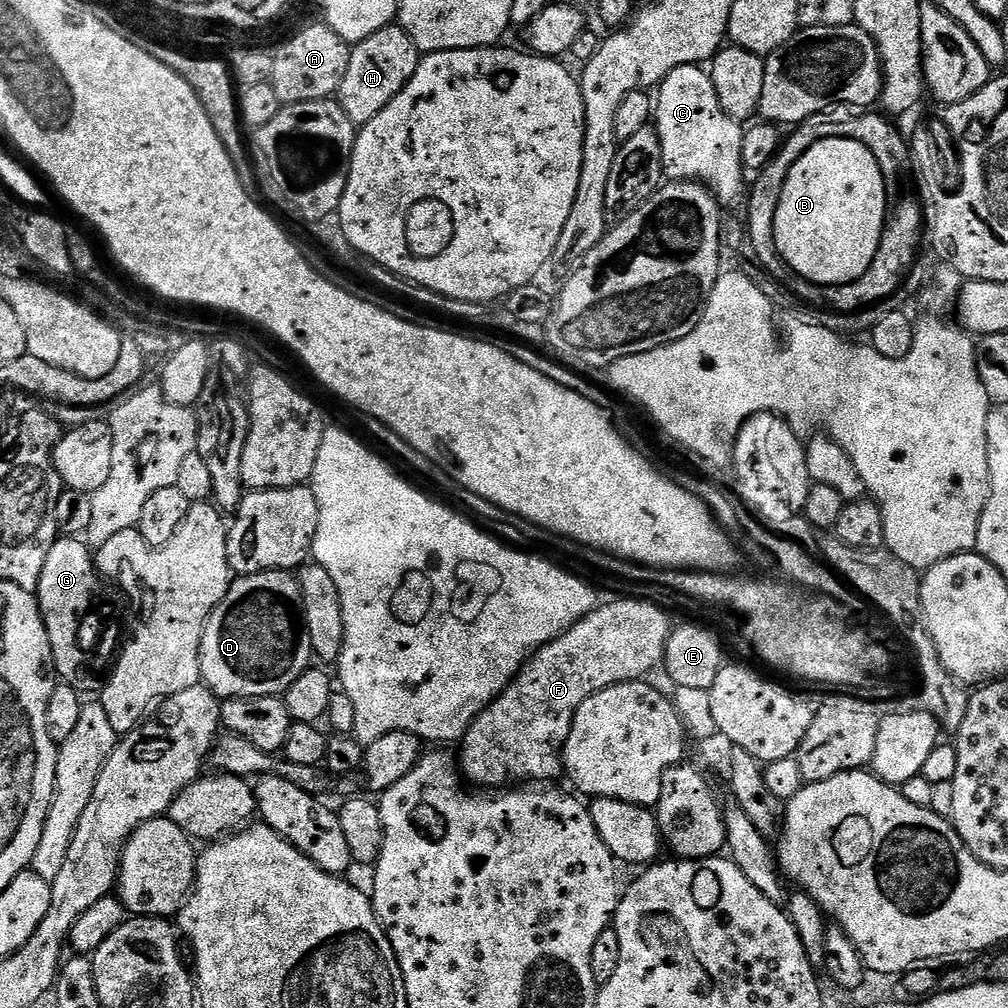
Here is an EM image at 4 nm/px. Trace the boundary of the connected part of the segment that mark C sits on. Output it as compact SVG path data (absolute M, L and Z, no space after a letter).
M687 64L670 70L668 77L658 85L658 91L654 96L654 127L662 146L664 174L669 181L695 180L710 189L713 196L724 206L734 203L740 195L745 195L746 169L742 158L745 129L741 121L730 118L722 110L711 75L703 67Z

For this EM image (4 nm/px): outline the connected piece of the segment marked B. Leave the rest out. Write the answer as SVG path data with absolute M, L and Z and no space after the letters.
M831 136L819 140L788 172L784 189L780 192L777 216L774 218L774 238L780 256L802 278L811 284L835 286L849 284L857 280L874 262L880 239L884 233L884 225L890 215L888 204L890 188L884 182L882 170L862 142L854 142L850 138Z

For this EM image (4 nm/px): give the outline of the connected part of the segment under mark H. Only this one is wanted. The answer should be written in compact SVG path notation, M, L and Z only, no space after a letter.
M389 26L378 30L378 34L370 34L370 38L355 45L351 53L352 57L346 66L346 78L342 78L340 83L338 103L352 124L363 126L378 118L385 106L407 86L410 78L414 78L422 53L399 26Z

